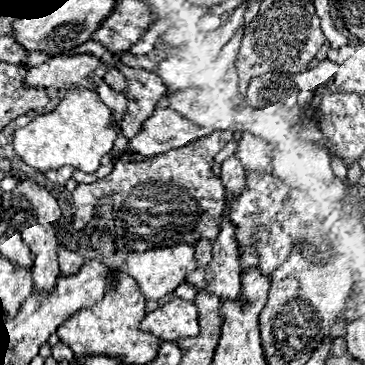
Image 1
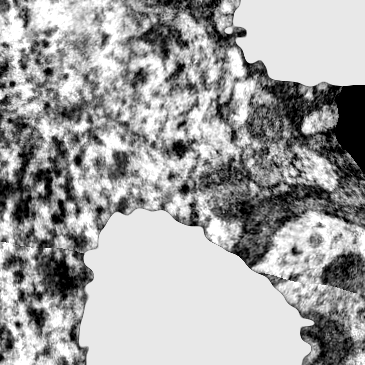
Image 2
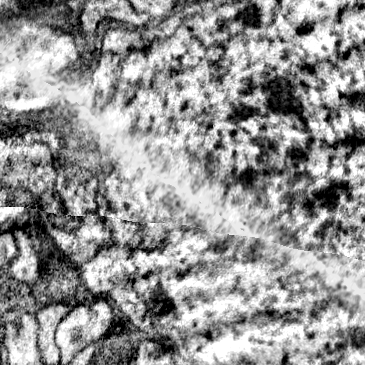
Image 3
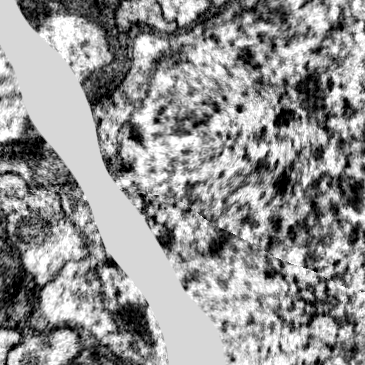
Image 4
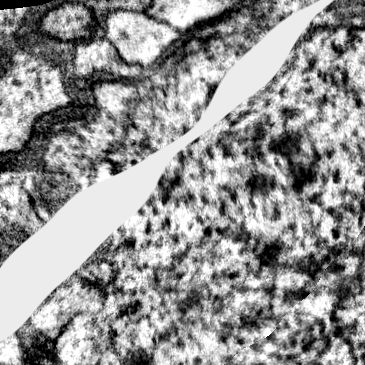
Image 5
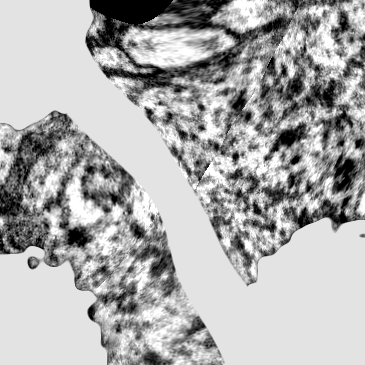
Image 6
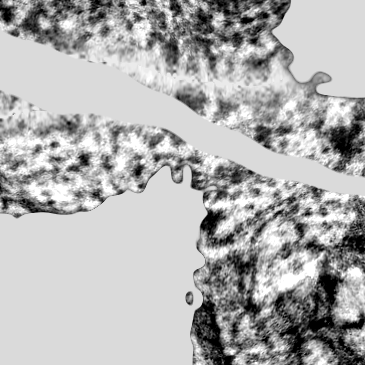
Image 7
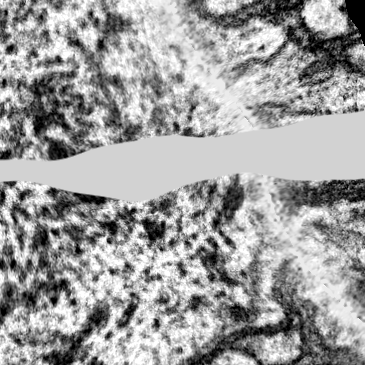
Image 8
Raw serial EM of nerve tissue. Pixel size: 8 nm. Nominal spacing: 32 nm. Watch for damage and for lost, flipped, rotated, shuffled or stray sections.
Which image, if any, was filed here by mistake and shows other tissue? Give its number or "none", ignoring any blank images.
1

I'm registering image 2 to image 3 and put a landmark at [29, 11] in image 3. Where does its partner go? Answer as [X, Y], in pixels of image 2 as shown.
[322, 328]

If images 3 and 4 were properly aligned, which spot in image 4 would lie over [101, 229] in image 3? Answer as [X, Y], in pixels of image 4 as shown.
[68, 240]

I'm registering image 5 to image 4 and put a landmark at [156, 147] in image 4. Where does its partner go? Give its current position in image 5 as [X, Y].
[149, 213]

